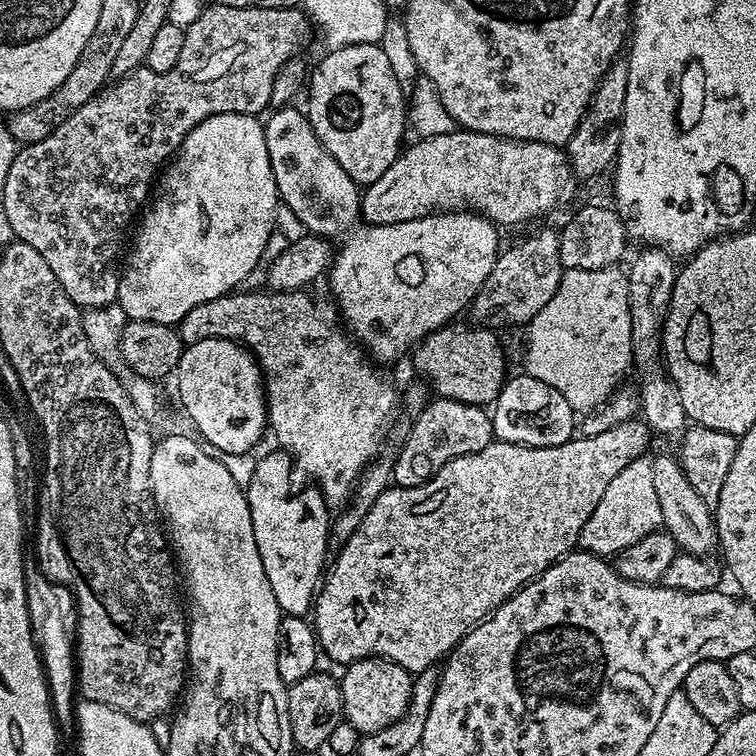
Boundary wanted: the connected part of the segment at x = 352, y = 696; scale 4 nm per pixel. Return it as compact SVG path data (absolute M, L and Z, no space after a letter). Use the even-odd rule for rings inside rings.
M369 658L356 660L343 669L344 676L339 677L344 703L344 719L356 727L360 734L377 732L392 722L398 722L408 709L412 693L413 673L392 660Z

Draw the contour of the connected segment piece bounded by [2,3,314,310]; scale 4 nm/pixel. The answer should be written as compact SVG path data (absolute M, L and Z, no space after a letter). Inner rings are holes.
M215 3L205 7L203 14L184 29L182 55L174 70L155 72L141 66L127 72L115 81L116 85L113 83L86 106L72 112L42 142L25 144L17 151L2 194L13 237L19 243L34 246L46 258L62 290L77 308L87 310L117 303L120 272L116 259L124 244L124 231L145 207L158 173L180 151L186 134L214 114L259 117L260 111L272 104L274 74L299 53L296 51L313 32L309 17L299 7L239 8Z

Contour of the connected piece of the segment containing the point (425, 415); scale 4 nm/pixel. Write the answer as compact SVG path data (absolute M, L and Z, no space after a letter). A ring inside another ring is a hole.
M429 399L428 405L415 413L416 421L400 448L400 453L395 453L392 462L392 484L397 488L413 488L422 486L435 472L446 462L458 458L462 454L474 454L478 450L486 450L486 446L492 443L492 417L479 404L467 404L457 400Z

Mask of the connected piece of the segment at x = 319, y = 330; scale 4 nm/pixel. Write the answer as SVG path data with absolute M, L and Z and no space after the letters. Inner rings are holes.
M233 290L226 296L194 306L178 325L185 345L202 342L206 338L235 340L244 345L260 366L264 377L264 400L268 404L267 427L276 435L281 449L292 457L295 467L309 476L319 488L329 509L340 510L351 501L356 481L364 469L381 455L384 431L398 408L398 388L366 355L365 349L346 331L342 317L331 299L311 296L311 291L244 292Z

